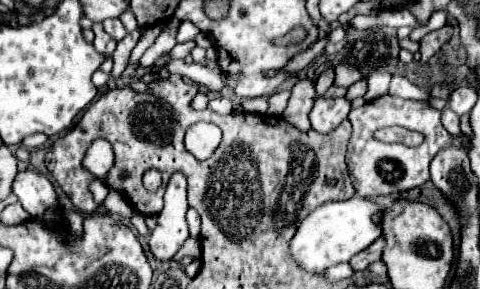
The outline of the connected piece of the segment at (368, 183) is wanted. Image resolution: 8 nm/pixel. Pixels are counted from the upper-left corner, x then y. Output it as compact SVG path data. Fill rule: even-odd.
M381 96L357 110L351 110L349 120L353 124L353 136L349 140L347 162L355 178L355 190L359 196L365 196L365 198L405 192L425 184L429 180L429 162L433 160L433 156L447 144L459 144L459 140L455 140L443 128L439 110L429 106L427 100L403 100L393 96ZM385 126L405 126L409 130L419 130L425 138L417 148L409 148L401 144L389 146L373 138L373 132Z

